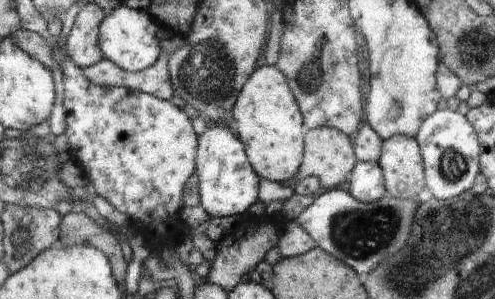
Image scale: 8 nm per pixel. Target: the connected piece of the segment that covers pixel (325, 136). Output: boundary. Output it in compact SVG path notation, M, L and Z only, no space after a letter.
M311 128L306 133L306 154L302 169L295 175L295 183L313 175L327 189L341 185L354 171L355 156L349 137L338 129Z

